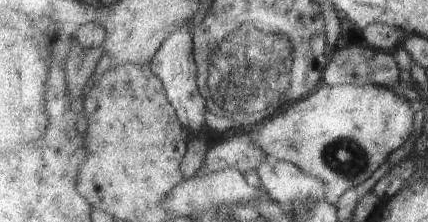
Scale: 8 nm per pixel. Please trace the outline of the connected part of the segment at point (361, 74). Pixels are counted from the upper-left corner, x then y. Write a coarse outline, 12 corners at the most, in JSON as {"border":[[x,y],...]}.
{"border":[[351,45],[332,54],[324,83],[383,85],[403,95],[394,52]]}

